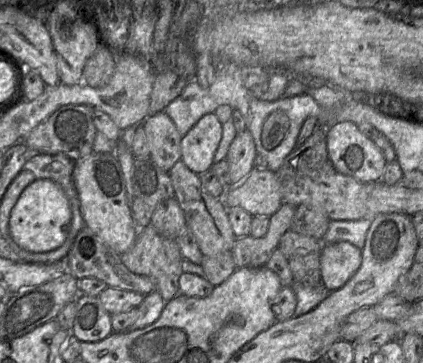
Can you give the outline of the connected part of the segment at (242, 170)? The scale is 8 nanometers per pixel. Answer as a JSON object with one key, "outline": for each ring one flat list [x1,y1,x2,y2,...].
{"outline":[[248,130,237,133,225,157,229,164,227,188,238,185,251,172,256,154,251,133]]}

